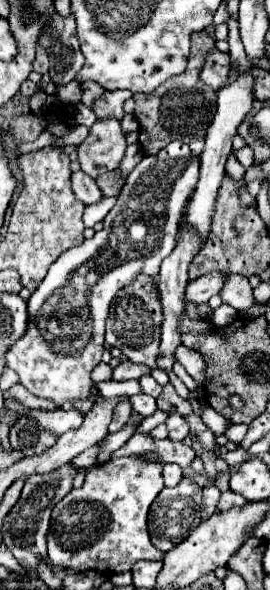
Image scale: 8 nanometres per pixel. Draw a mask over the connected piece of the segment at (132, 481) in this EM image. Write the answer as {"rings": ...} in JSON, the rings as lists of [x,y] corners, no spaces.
{"rings":[[[139,456],[115,458],[107,464],[99,464],[89,468],[85,482],[81,488],[71,490],[51,514],[51,528],[47,536],[49,548],[49,564],[59,568],[71,568],[75,572],[89,572],[99,570],[103,574],[117,574],[127,572],[137,560],[163,560],[163,554],[151,544],[147,532],[147,512],[155,496],[163,490],[161,478],[161,464],[143,460]]]}

